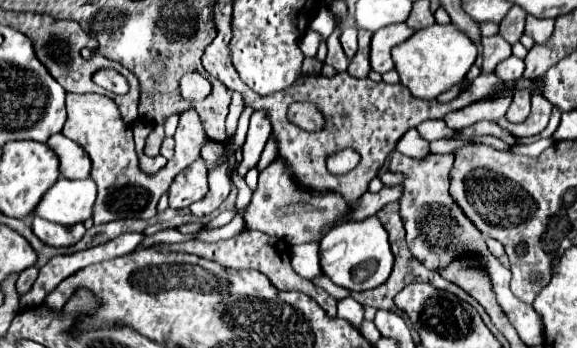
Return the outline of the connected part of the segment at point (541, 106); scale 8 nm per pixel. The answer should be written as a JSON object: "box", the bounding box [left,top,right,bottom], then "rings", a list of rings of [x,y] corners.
{"box":[499,93,553,137],"rings":[[[535,93],[533,95],[533,109],[531,109],[531,115],[529,115],[529,119],[525,123],[511,123],[507,119],[499,119],[499,125],[505,127],[507,131],[511,131],[515,137],[539,135],[541,129],[545,129],[547,123],[549,123],[551,109],[553,109],[553,105],[545,97]]]}

